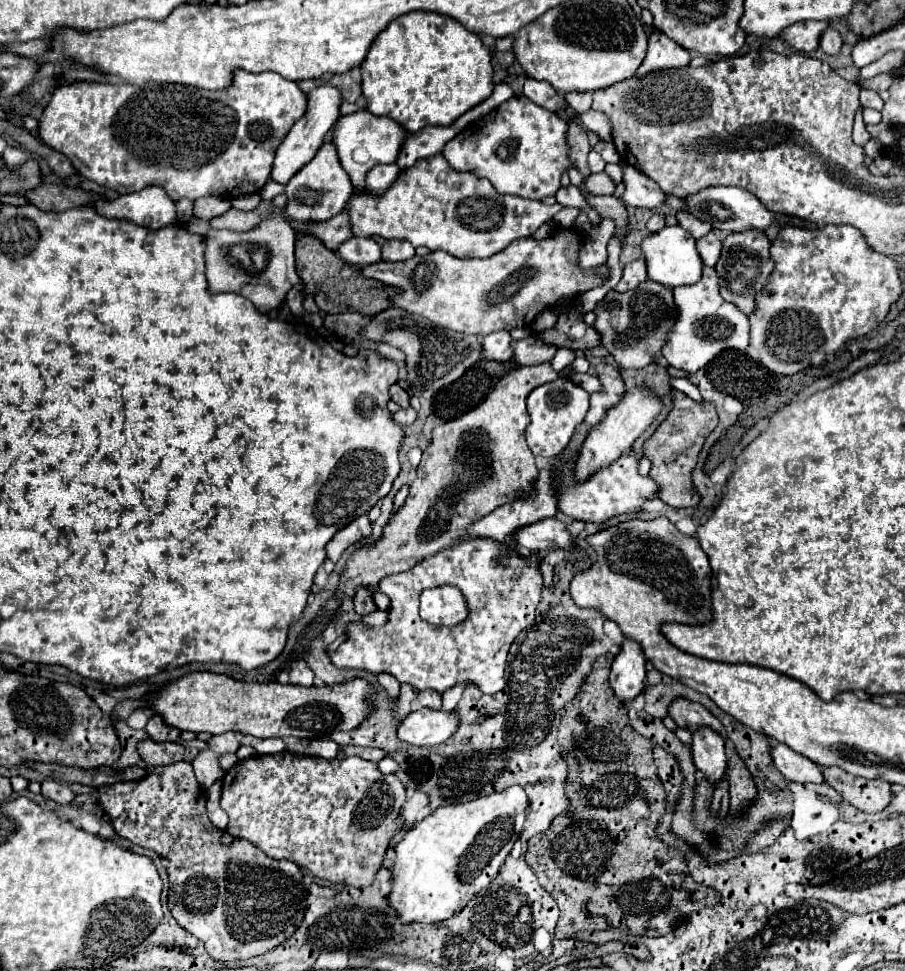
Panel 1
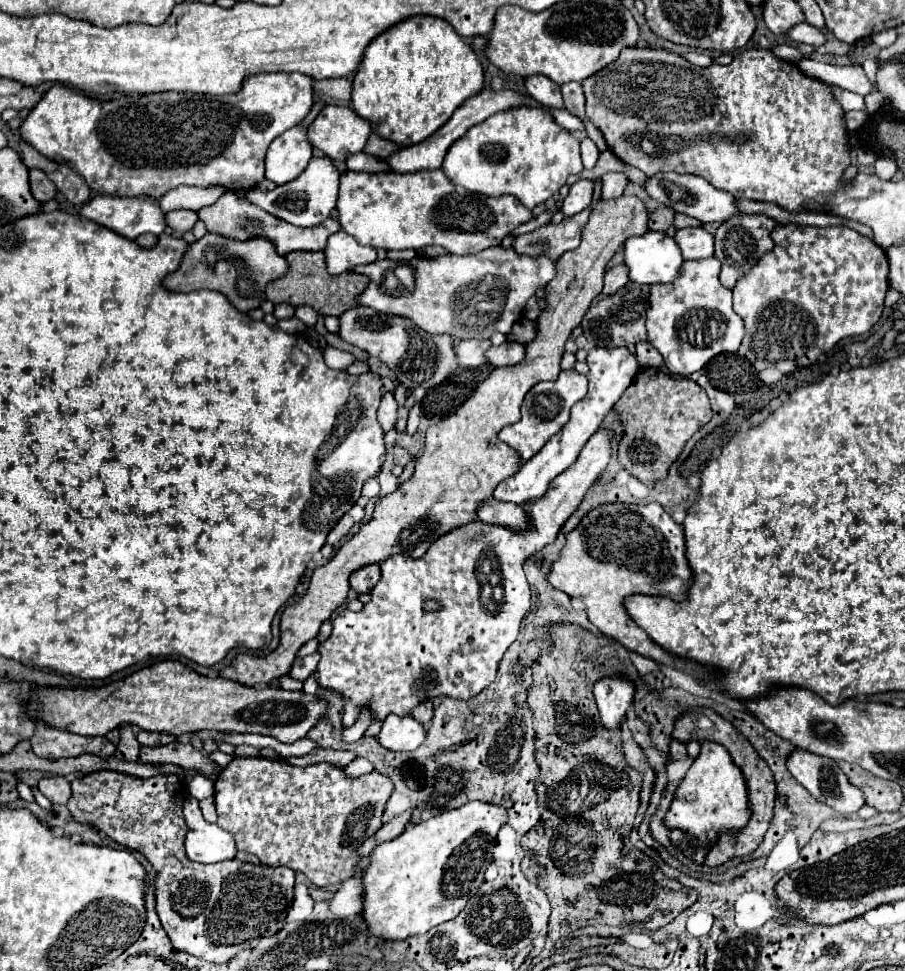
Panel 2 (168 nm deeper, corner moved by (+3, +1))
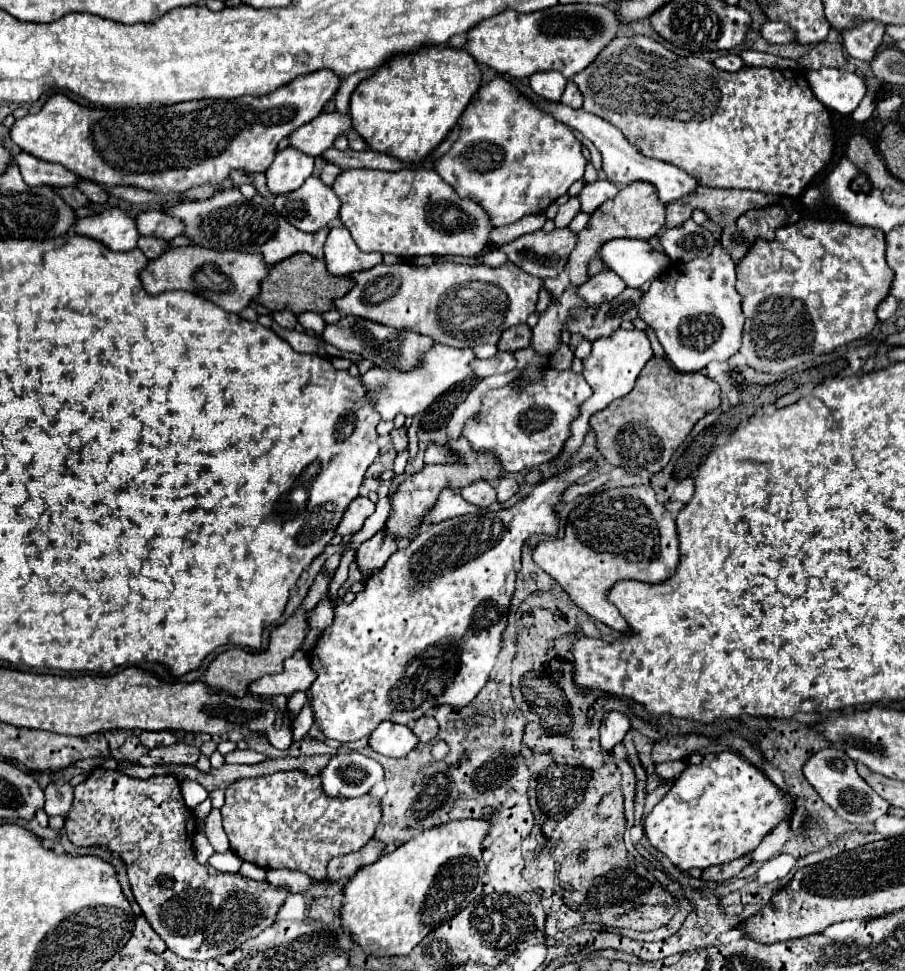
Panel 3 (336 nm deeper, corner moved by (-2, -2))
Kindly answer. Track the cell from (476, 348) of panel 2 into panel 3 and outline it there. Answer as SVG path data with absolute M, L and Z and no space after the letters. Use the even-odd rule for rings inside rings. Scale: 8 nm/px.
M435 344L435 348L431 348L431 354L427 352L423 366L411 372L383 370L383 368L373 366L361 378L365 386L369 388L369 396L377 400L375 408L381 414L381 420L393 420L397 414L415 416L417 412L425 410L447 388L451 388L457 382L463 382L473 372L469 366L471 360L475 360L475 352L471 348L453 348L445 344Z

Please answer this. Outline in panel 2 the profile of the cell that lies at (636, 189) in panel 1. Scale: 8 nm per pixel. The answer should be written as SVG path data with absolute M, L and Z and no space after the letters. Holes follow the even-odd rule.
M608 173L602 177L602 199L616 199L620 195L624 195L624 187L626 187L628 179L624 173Z

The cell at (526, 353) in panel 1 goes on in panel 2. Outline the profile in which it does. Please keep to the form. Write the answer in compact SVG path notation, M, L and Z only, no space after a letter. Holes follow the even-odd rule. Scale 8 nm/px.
M502 343L498 347L490 347L486 351L486 361L492 365L492 367L508 367L508 365L516 365L524 359L526 355L526 349L524 345L518 345L518 343Z

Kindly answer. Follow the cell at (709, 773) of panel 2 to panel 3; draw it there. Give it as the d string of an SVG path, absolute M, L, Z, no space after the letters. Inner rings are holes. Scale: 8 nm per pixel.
M725 750L717 754L705 754L701 764L689 766L675 780L667 796L645 818L645 834L649 842L665 856L669 856L669 860L679 870L705 870L709 866L725 864L753 852L763 840L763 836L771 832L781 818L785 818L785 800L779 788L767 776L763 776L751 762L747 762L735 752Z

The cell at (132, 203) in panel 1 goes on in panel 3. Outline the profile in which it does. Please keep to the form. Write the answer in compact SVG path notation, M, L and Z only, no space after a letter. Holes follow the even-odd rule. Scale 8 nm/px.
M117 206L105 208L103 212L97 212L93 216L79 218L75 232L95 238L111 250L133 250L137 248L139 240L137 220Z

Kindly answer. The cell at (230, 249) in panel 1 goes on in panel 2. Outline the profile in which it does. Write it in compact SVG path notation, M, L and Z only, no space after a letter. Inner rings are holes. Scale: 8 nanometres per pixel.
M206 233L202 239L188 245L180 267L174 273L168 273L166 279L162 279L162 287L180 293L190 293L196 289L220 291L236 309L246 313L260 307L260 303L266 299L266 283L282 277L286 269L286 259L278 255L274 245L262 237L250 241L234 241L222 235Z

